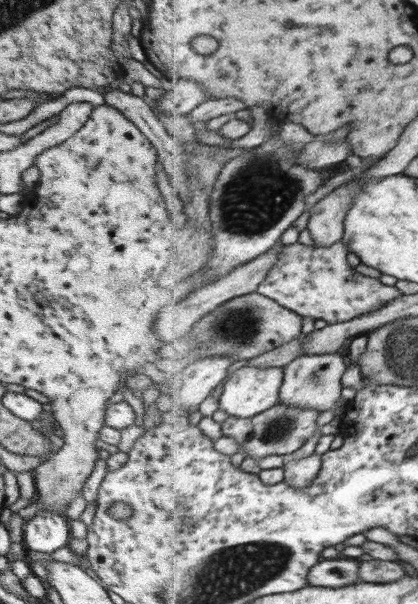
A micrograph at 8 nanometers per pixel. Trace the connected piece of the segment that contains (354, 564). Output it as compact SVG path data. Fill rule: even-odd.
M346 557L322 560L318 567L310 572L310 583L316 587L348 587L360 583L360 559L346 559Z

